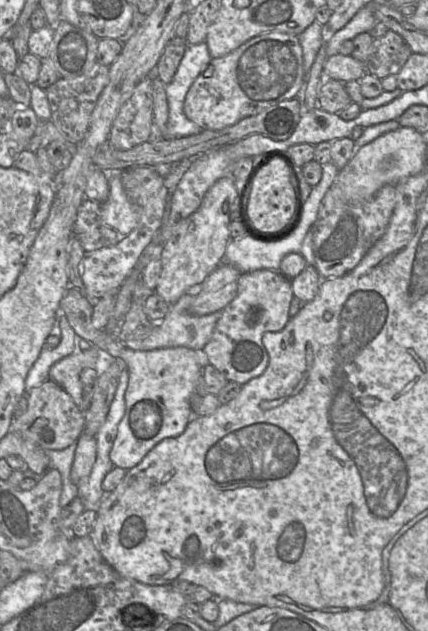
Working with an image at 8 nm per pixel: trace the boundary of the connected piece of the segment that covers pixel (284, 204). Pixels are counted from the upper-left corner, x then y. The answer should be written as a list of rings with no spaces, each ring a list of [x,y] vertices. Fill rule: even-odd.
[[[274,158],[254,176],[248,194],[243,198],[244,217],[250,228],[259,234],[271,234],[286,225],[292,217],[298,181],[291,178],[285,162]]]

